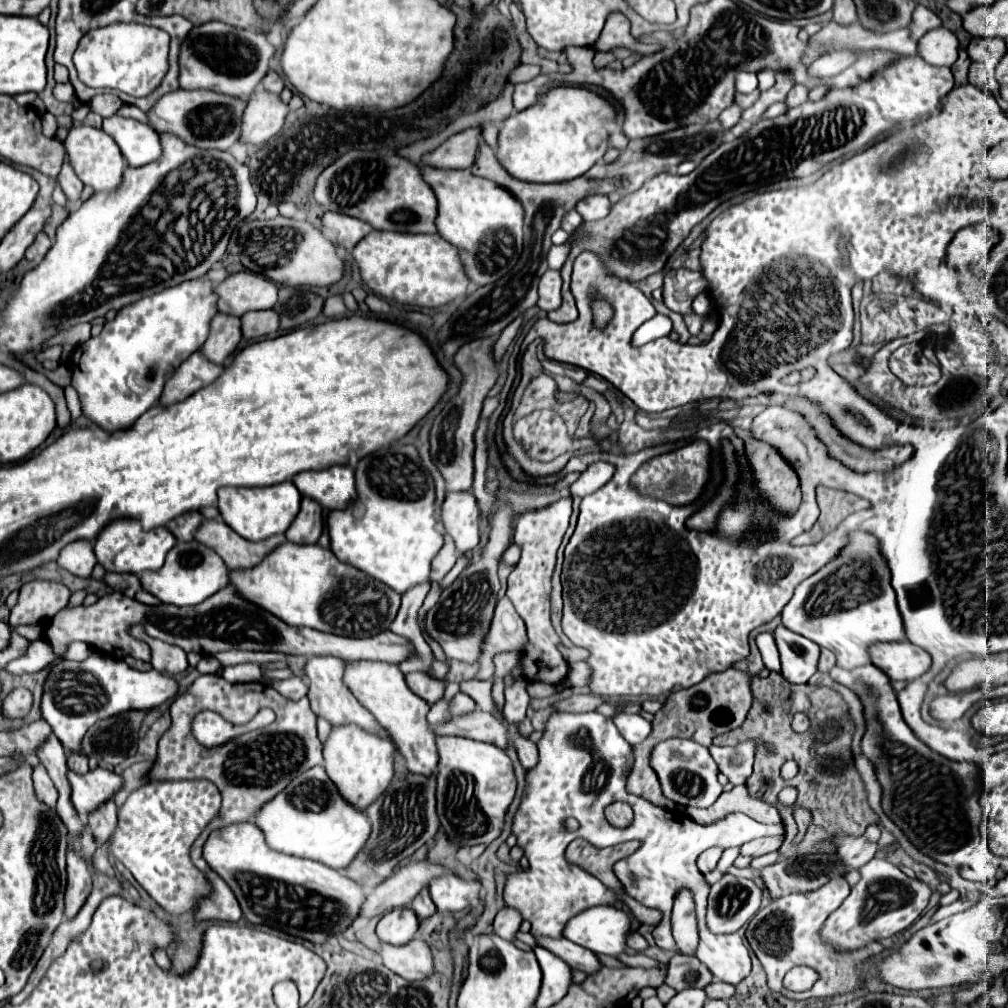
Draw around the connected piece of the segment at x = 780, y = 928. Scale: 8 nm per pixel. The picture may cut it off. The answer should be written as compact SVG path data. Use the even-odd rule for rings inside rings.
M840 876L840 878L830 880L826 886L818 888L814 892L804 892L804 894L796 892L796 894L788 894L784 898L776 898L748 922L746 938L752 946L752 950L756 952L758 960L762 962L762 966L768 974L768 986L774 992L780 992L792 1000L806 1000L806 998L824 998L824 996L844 994L862 984L860 966L870 956L880 954L884 950L884 946L878 942L870 942L868 946L862 946L862 950L844 950L844 954L836 956L836 950L832 950L832 946L828 946L828 942L824 942L824 938L820 938L820 928L824 928L824 922L828 920L828 916L844 902L844 898L848 894L850 894L850 886ZM794 966L808 966L818 972L820 978L816 980L816 984L810 990L800 992L800 994L790 994L782 986L786 972L792 970Z

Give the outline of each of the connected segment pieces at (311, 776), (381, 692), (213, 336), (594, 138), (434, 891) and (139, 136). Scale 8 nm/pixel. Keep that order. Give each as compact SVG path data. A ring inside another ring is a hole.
M314 766L294 778L286 790L282 790L282 794L260 808L254 824L264 832L272 850L318 860L338 870L344 870L352 864L360 848L364 848L368 834L372 832L372 824L368 822L366 812L348 804L340 796L324 766Z
M350 662L344 672L346 686L354 692L358 702L366 706L366 710L388 730L390 738L394 740L398 754L404 758L404 766L408 772L430 776L438 764L438 750L436 750L436 730L430 728L426 714L430 712L430 704L418 698L408 686L404 674L396 668L396 664L384 662Z
M220 312L212 318L208 342L204 342L204 346L200 350L212 362L224 364L224 360L238 348L240 340L242 340L240 318Z
M558 86L546 92L538 104L518 114L512 114L502 122L502 130L498 134L496 158L508 174L524 182L566 182L566 180L578 178L584 172L588 172L596 162L600 162L604 152L608 150L606 122L610 122L610 118L614 116L616 116L614 108L598 94L586 88Z
M446 874L430 882L430 896L438 912L460 912L470 908L480 898L482 884L478 880L464 880L456 874Z
M110 116L104 118L102 130L114 138L128 166L132 168L140 168L144 164L156 162L156 158L160 158L162 154L158 132L144 122L122 118L122 116Z

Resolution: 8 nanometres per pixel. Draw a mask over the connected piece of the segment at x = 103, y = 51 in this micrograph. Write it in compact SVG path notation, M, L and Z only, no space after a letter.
M116 22L88 32L74 54L78 78L90 88L114 88L144 97L160 86L168 71L170 36L154 26Z

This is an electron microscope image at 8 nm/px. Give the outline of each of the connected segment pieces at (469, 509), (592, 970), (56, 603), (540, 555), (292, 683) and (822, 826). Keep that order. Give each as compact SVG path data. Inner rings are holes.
M450 492L442 506L442 524L462 554L474 550L480 542L480 510L474 494Z
M536 938L538 946L554 952L556 956L560 956L568 966L572 966L574 970L586 972L586 974L596 974L602 968L602 962L598 960L596 954L592 954L588 948L582 948L566 938L554 940L554 938Z
M34 580L20 588L18 602L10 610L10 624L40 624L48 622L58 610L68 604L70 590L60 582Z
M564 496L544 508L526 510L518 522L514 532L514 542L522 548L522 556L514 566L512 574L508 576L508 592L506 596L516 606L518 614L526 622L528 628L528 646L524 648L524 656L518 660L518 668L522 670L524 678L532 682L546 682L546 684L562 684L568 676L568 662L560 652L560 636L556 634L552 620L550 620L550 592L552 592L552 572L556 566L556 552L560 548L562 536L568 528L572 514L572 496Z
M298 676L288 678L288 680L272 680L270 686L272 686L274 690L278 690L282 696L290 698L290 700L300 700L300 698L304 698L304 696L306 696L306 690L308 690L306 684L304 684Z
M770 672L766 678L752 678L752 694L754 704L748 712L748 718L744 724L736 730L730 730L728 734L720 734L714 738L714 744L718 746L734 746L750 738L764 740L768 746L756 748L756 762L754 762L754 774L748 778L746 786L752 792L752 796L770 802L780 810L782 822L786 826L786 838L780 848L782 856L794 856L794 854L808 854L808 852L834 852L832 846L826 846L824 840L836 836L836 834L864 834L864 830L870 824L878 822L876 812L870 808L866 798L866 788L860 772L856 770L852 762L852 734L854 734L854 722L848 714L848 706L844 698L828 688L828 686L812 686L812 684L790 684L782 678L780 672ZM796 712L804 712L810 716L812 726L804 734L796 734L790 728L792 716ZM786 760L796 760L800 766L800 772L792 780L784 780L780 776L780 768ZM784 786L794 786L798 790L796 806L804 806L812 812L812 824L808 826L804 838L800 844L794 846L794 838L798 834L796 822L792 820L792 808L794 806L782 806L778 802L778 792Z

